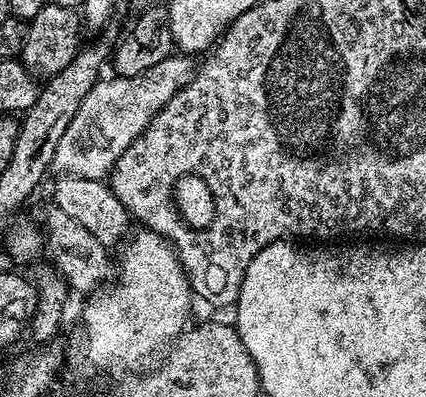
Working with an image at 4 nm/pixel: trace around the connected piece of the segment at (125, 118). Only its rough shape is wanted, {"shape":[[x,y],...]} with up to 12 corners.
{"shape":[[168,55],[139,77],[102,78],[52,170],[104,180],[123,149],[195,74]]}

